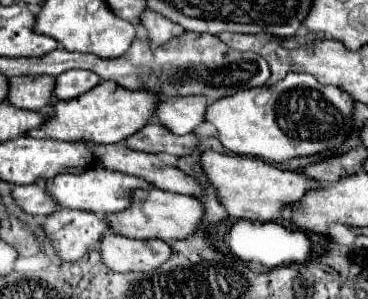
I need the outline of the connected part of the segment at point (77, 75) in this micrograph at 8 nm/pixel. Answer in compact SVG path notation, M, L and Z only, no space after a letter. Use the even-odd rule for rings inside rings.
M69 70L61 76L57 76L55 96L59 100L73 100L91 88L95 88L101 82L101 78L89 70Z

